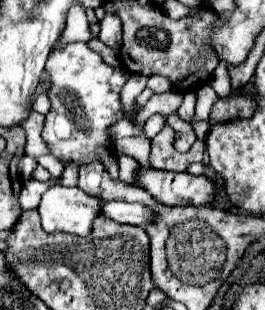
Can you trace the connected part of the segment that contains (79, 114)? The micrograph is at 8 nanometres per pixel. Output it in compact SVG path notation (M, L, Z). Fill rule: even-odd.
M74 42L74 44L68 44L62 50L52 50L52 54L48 56L48 62L46 62L46 70L48 70L50 80L52 80L52 88L50 88L52 108L46 116L46 124L44 124L44 130L42 130L44 142L48 144L50 152L56 158L80 160L80 162L86 162L86 164L94 162L98 146L106 146L106 148L112 146L106 130L108 130L110 124L114 124L116 120L122 118L120 90L122 90L124 82L130 78L128 70L124 70L124 66L108 66L96 52L92 52L86 46L86 42Z

